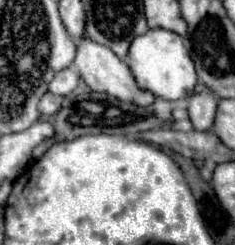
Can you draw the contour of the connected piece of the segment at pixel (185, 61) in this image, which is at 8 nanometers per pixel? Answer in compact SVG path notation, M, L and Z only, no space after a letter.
M149 29L147 33L135 37L131 43L131 49L129 49L127 65L131 67L131 71L137 79L137 85L141 89L151 91L155 97L163 97L167 101L191 97L191 93L197 85L195 65L183 45L183 39L177 33L171 33L165 29Z

